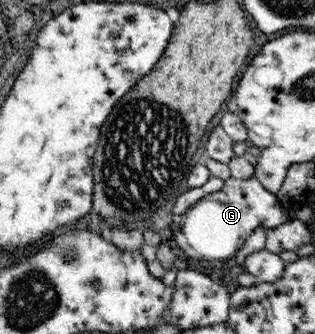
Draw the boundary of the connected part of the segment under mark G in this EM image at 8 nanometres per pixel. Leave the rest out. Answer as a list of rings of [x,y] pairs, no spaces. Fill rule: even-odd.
[[[254,176],[245,180],[231,177],[220,191],[208,194],[182,214],[182,222],[173,237],[188,257],[228,259],[237,254],[255,228],[260,226],[266,231],[291,220],[287,209]]]

